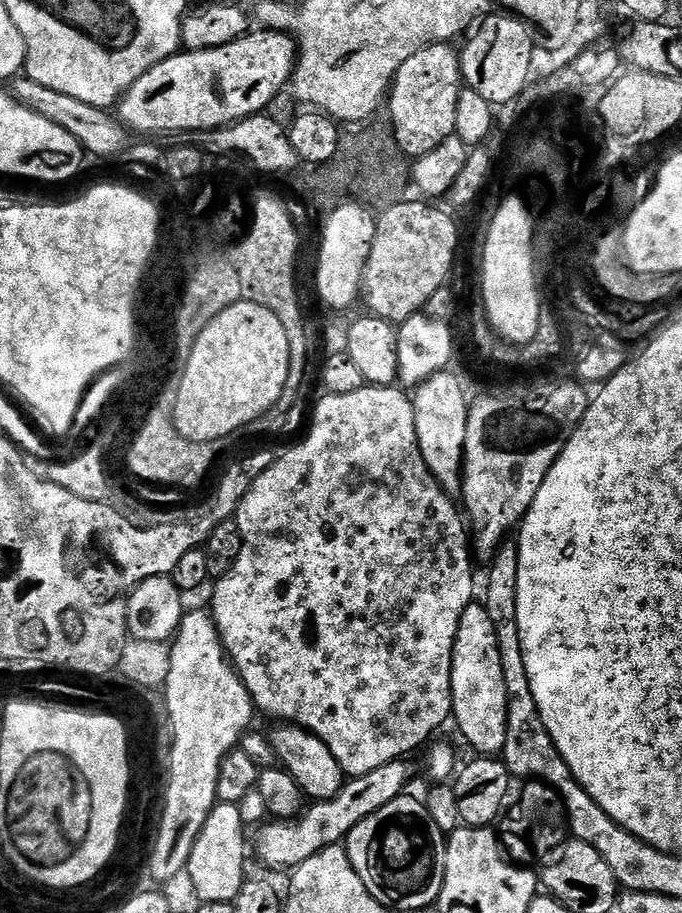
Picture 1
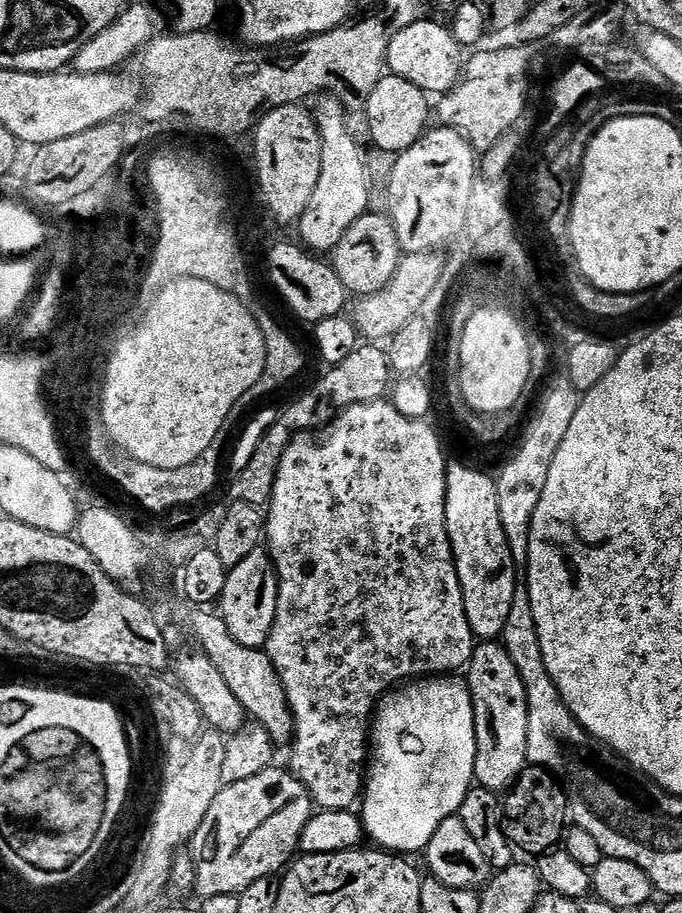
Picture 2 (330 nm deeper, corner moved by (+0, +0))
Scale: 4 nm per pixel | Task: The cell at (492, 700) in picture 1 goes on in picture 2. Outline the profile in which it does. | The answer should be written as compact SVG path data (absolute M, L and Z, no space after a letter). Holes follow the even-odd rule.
M480 642L466 665L466 683L472 699L476 727L474 780L481 788L503 793L524 771L528 759L528 692L522 678L500 642Z

